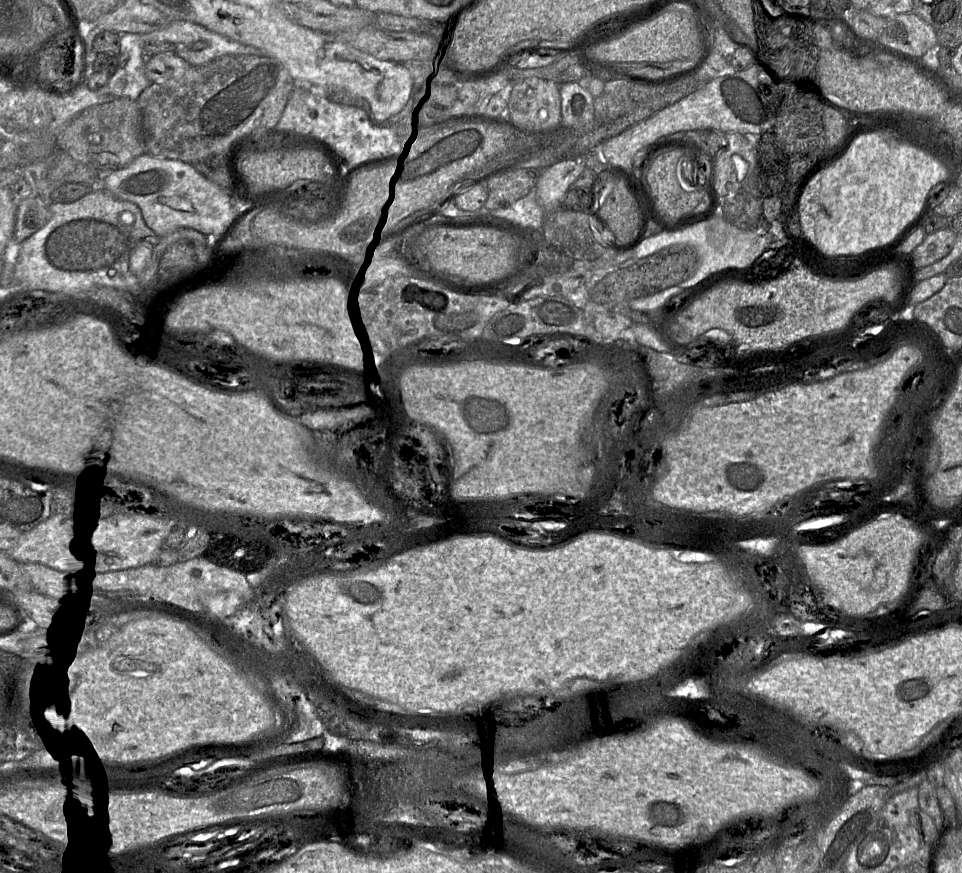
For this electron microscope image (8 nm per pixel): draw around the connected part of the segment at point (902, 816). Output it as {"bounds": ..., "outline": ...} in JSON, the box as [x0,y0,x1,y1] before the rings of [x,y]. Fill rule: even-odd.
{"bounds":[882,788,919,828],"outline":[[[911,788],[893,795],[882,809],[883,823],[891,828],[905,827],[913,811],[919,810],[918,788]]]}

